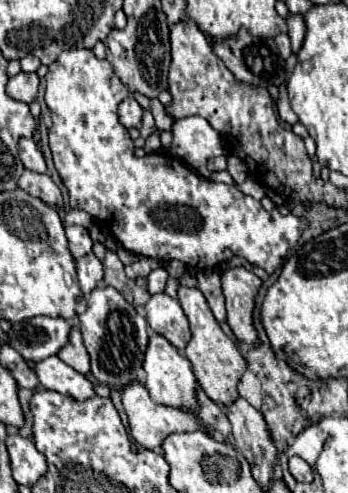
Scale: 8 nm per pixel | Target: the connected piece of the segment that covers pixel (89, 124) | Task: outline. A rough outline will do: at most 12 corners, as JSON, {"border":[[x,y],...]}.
{"border":[[108,60],[48,66],[70,208],[128,252],[272,274],[308,226],[164,152],[134,156]]}

